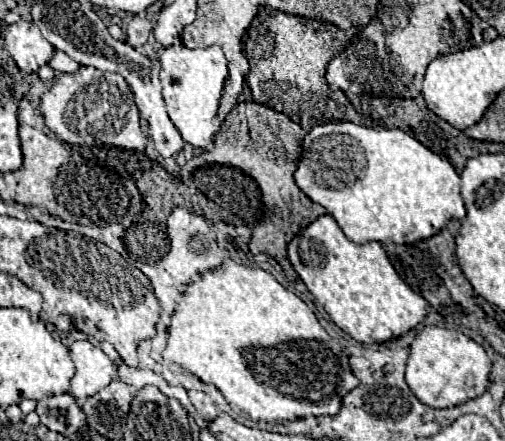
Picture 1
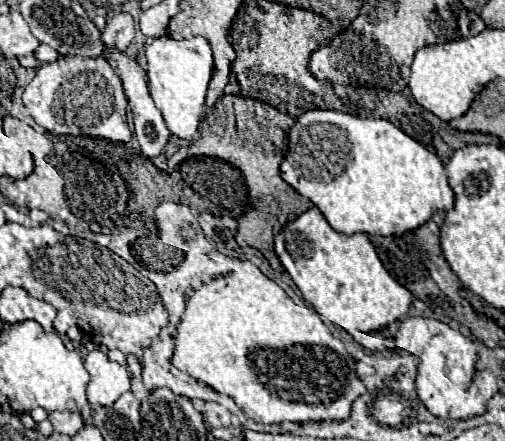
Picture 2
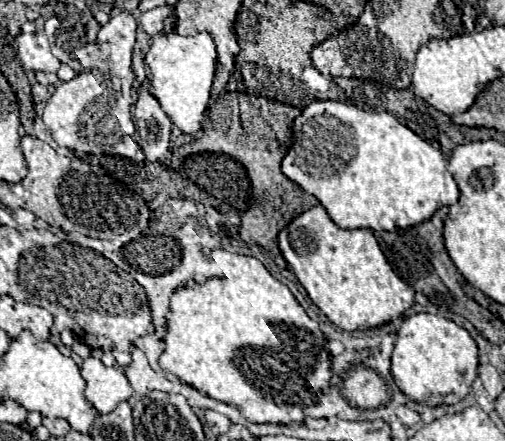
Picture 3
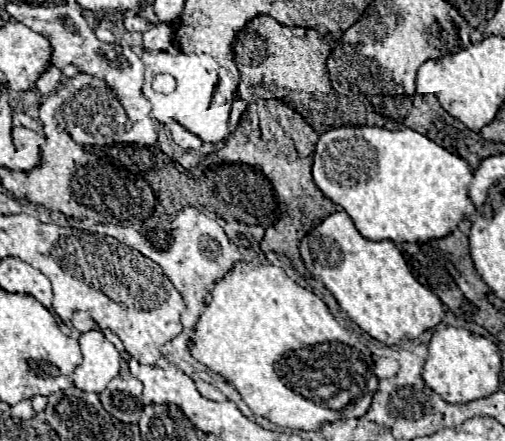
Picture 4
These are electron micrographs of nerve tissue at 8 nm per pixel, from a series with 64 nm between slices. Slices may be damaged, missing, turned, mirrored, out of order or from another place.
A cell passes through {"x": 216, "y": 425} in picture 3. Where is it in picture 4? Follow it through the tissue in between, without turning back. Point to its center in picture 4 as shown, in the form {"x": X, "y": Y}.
{"x": 208, "y": 391}

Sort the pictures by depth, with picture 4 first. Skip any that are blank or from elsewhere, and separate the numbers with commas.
4, 1, 2, 3

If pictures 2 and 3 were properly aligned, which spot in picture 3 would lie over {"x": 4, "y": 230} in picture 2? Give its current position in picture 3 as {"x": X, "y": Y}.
{"x": 0, "y": 234}

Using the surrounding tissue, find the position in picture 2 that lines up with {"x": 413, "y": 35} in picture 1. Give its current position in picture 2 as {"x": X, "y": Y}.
{"x": 400, "y": 27}

